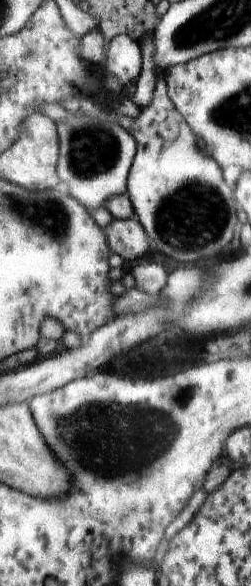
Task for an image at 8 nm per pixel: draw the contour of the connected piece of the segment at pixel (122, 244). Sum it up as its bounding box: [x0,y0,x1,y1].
[103,218,147,261]

